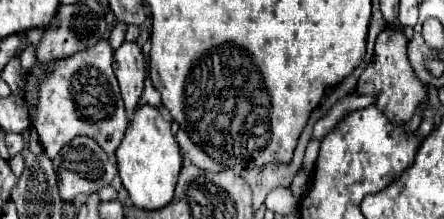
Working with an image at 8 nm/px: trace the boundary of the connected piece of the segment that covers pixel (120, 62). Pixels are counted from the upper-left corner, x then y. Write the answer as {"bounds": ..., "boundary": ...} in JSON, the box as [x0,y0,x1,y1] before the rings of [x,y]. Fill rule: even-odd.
{"bounds":[114,42,146,116],"boundary":[[[124,42],[116,54],[114,54],[114,72],[120,82],[120,92],[126,104],[128,116],[136,110],[144,80],[146,80],[146,66],[144,66],[144,54],[136,42]]]}

